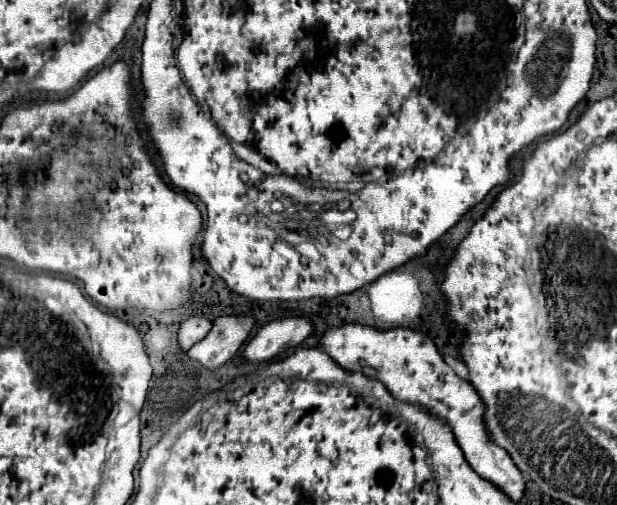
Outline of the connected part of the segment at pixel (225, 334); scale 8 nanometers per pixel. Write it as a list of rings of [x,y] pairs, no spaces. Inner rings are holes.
[[[221,316],[213,322],[209,334],[187,352],[187,356],[213,372],[237,354],[237,350],[249,336],[251,328],[253,328],[253,318]]]

